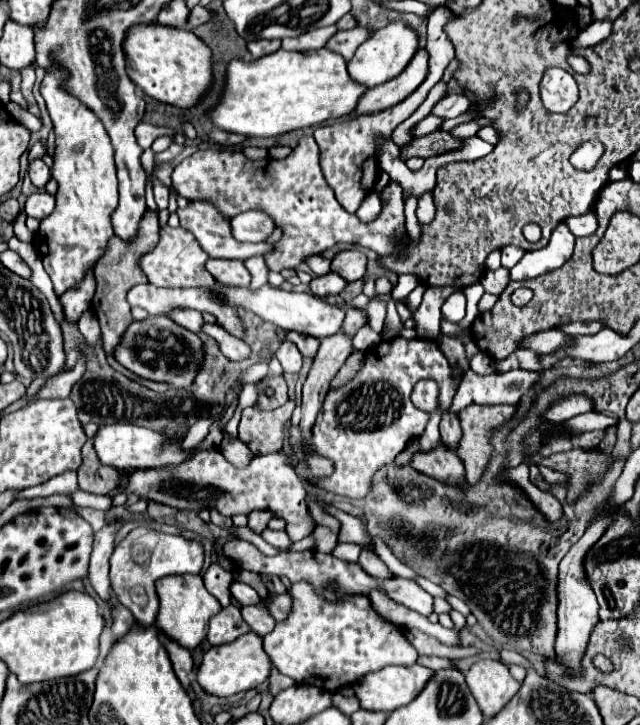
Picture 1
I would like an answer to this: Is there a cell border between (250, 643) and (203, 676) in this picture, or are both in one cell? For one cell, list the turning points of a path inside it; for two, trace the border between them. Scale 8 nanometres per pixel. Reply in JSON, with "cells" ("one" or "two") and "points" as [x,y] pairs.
{"cells":"one","points":[[209,678]]}

